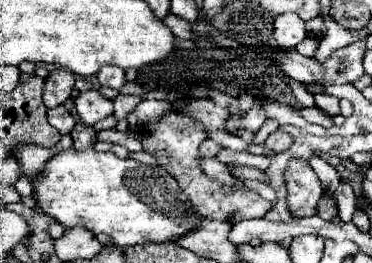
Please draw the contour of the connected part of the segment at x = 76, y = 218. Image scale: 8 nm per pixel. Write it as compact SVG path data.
M65 149L53 155L41 169L39 177L33 181L33 195L35 203L41 207L45 215L57 219L65 229L69 227L87 227L95 233L101 245L109 247L131 247L131 245L145 245L149 241L155 243L169 243L181 233L195 229L203 219L197 217L189 209L189 199L177 189L177 183L169 173L157 169L157 165L145 165L133 159L119 159L113 153L97 153L95 149L75 151Z

